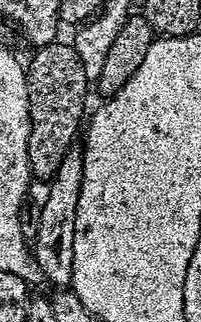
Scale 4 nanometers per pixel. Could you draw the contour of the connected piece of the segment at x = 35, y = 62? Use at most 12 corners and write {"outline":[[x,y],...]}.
{"outline":[[72,43],[27,60],[29,170],[52,180],[91,82]]}

